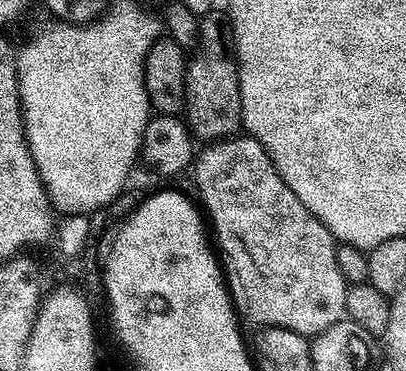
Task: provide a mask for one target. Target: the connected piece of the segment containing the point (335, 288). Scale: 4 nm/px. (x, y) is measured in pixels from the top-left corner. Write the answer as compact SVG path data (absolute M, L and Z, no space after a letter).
M236 134L228 136L226 139L217 140L206 145L207 148L203 153L196 155L193 160L193 173L195 172L195 188L199 191L198 199L201 204L209 204L213 210L213 214L217 218L219 224L215 228L221 228L223 232L233 232L237 236L241 236L245 240L243 248L245 252L249 252L251 256L251 264L253 268L257 268L257 276L263 284L263 288L259 286L259 292L265 292L265 296L257 296L257 310L245 310L242 317L246 323L260 324L260 329L268 328L284 328L285 330L293 330L297 334L314 338L320 336L325 330L329 330L329 326L333 326L339 320L344 319L347 314L345 306L345 298L347 297L347 289L349 287L347 280L341 274L341 269L337 266L337 241L332 232L330 232L324 224L320 222L316 216L310 212L305 206L305 202L301 202L301 198L297 198L297 194L293 194L293 190L289 190L289 186L285 186L285 182L281 178L281 174L277 174L277 166L273 166L273 162L269 158L269 154L261 146L261 142L257 142L252 136L246 134Z

